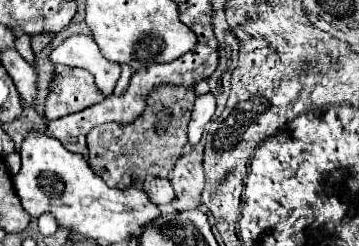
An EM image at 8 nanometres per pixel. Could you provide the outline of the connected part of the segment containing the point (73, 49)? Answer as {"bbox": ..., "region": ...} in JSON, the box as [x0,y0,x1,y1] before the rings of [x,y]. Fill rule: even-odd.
{"bbox":[49,34,121,96],"region":[[[83,34],[69,36],[63,44],[59,44],[49,54],[49,60],[53,64],[65,64],[71,68],[75,66],[75,68],[89,70],[95,76],[95,82],[105,96],[113,94],[115,82],[117,82],[119,72],[121,72],[121,66],[117,62],[107,60],[99,52],[95,40],[91,36],[83,36]]]}

